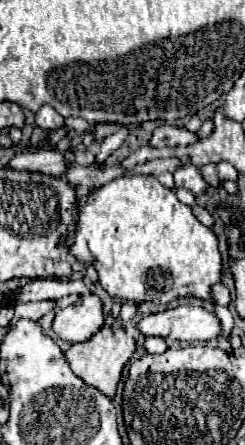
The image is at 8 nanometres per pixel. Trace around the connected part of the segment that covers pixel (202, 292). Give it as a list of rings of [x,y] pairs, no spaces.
[[[153,175],[139,177],[119,177],[111,183],[95,189],[87,201],[79,201],[77,205],[77,225],[73,235],[71,253],[83,265],[93,263],[99,273],[101,287],[115,299],[121,301],[153,301],[161,305],[169,305],[177,299],[203,299],[211,301],[211,287],[221,281],[223,273],[223,257],[219,253],[219,241],[215,233],[201,225],[193,215],[191,207],[183,205],[175,191],[163,187]]]

